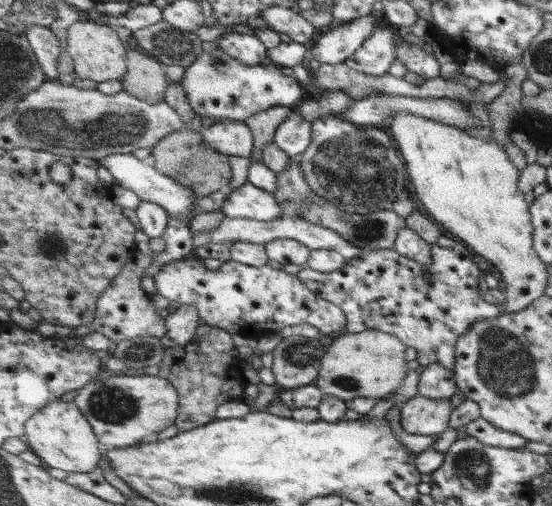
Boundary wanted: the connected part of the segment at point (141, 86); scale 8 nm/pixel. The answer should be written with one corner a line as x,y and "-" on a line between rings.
136,47
129,51
128,66
130,71
122,80
126,91
151,103
166,100
169,76
164,61

